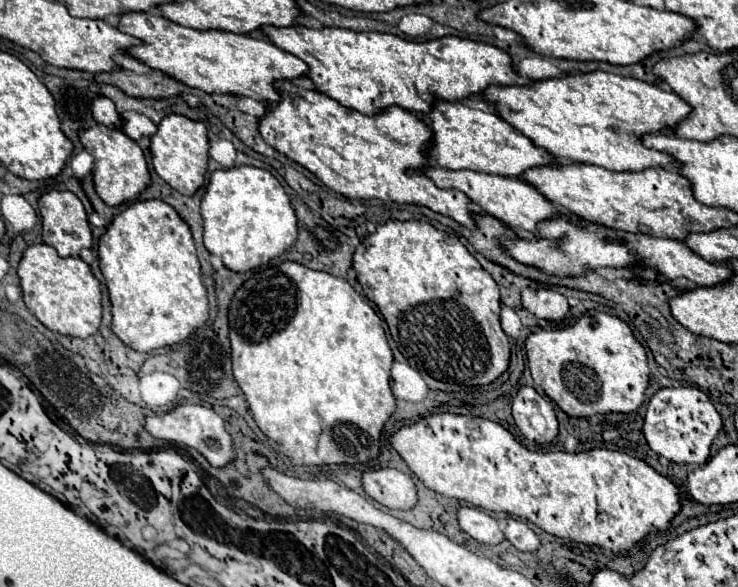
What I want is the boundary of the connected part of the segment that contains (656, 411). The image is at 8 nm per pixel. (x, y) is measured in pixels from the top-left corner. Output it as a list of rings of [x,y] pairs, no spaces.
[[[692,386],[662,388],[658,390],[646,408],[644,438],[648,446],[676,464],[704,464],[710,454],[710,444],[722,428],[722,418],[712,406],[710,398]]]

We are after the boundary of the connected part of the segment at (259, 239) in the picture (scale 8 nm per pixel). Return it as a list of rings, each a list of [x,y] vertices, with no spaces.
[[[254,166],[212,172],[202,198],[202,218],[204,246],[210,254],[220,256],[232,272],[246,272],[268,264],[292,248],[298,238],[296,214],[282,184],[270,172]]]

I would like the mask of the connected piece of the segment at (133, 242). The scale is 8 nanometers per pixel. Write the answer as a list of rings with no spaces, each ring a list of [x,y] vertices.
[[[162,200],[134,202],[124,212],[114,216],[98,242],[100,270],[112,302],[112,332],[130,348],[138,352],[152,352],[164,346],[178,344],[194,333],[208,320],[208,296],[202,284],[200,262],[188,224],[178,212]]]

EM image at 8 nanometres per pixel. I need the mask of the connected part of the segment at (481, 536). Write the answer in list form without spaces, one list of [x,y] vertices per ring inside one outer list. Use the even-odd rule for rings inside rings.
[[[462,506],[458,512],[458,522],[466,534],[482,544],[500,544],[504,540],[504,532],[498,522],[480,508]]]

